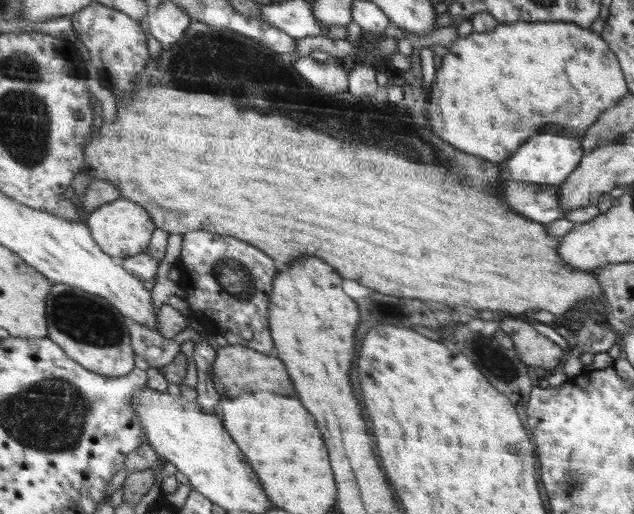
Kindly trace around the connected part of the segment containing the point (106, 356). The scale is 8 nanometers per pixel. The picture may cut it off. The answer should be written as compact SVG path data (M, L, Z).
M53 284L47 297L47 336L83 367L109 377L123 377L134 368L129 326L122 313L105 298L65 284Z

